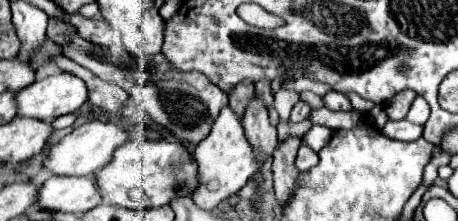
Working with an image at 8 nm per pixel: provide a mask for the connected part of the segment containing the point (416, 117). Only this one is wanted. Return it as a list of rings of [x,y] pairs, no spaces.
[[[416,96],[414,102],[412,102],[412,106],[410,106],[410,112],[408,112],[406,118],[408,118],[410,122],[424,124],[424,122],[428,120],[428,116],[430,116],[430,106],[428,106],[428,102],[426,102],[422,96]]]

